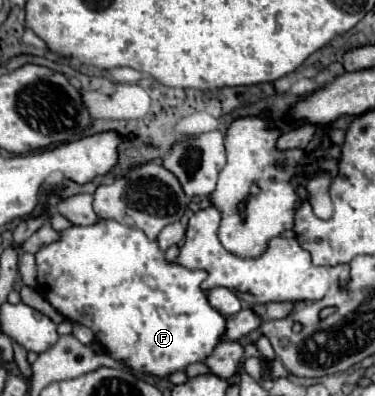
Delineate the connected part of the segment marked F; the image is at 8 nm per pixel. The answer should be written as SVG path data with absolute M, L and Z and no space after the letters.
M99 219L95 225L91 227L79 227L79 225L73 225L65 231L61 231L61 237L59 241L51 243L51 245L45 245L37 251L37 291L57 309L61 311L71 323L81 323L89 329L93 329L93 333L97 335L97 339L105 345L107 349L107 355L115 357L115 359L121 359L127 367L131 367L133 371L141 371L141 373L149 373L149 375L159 375L159 377L165 377L173 371L183 371L189 363L195 363L195 361L203 361L213 349L215 345L219 343L219 337L221 337L221 331L225 329L225 317L221 313L217 313L209 303L207 303L207 297L205 297L205 291L199 287L201 281L207 277L205 271L189 271L181 265L177 265L175 261L173 263L167 263L165 261L165 253L157 247L157 241L149 241L147 235L139 229L133 229L133 227L127 227L127 225L121 225L117 221L109 221L109 219Z

